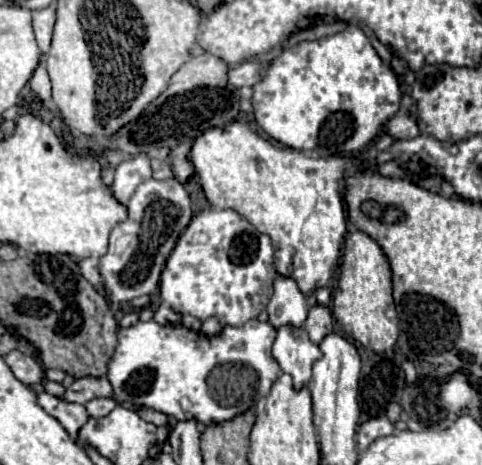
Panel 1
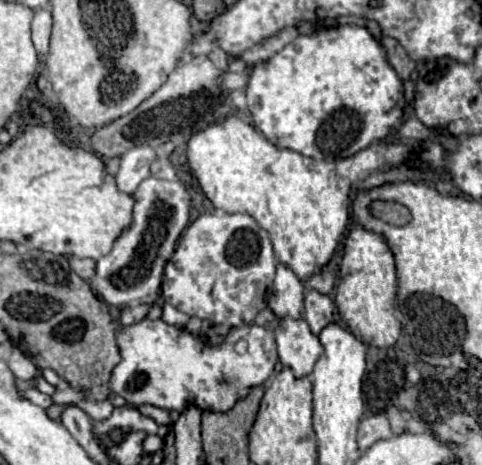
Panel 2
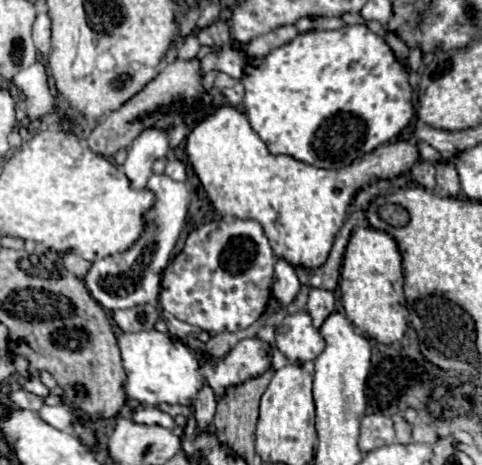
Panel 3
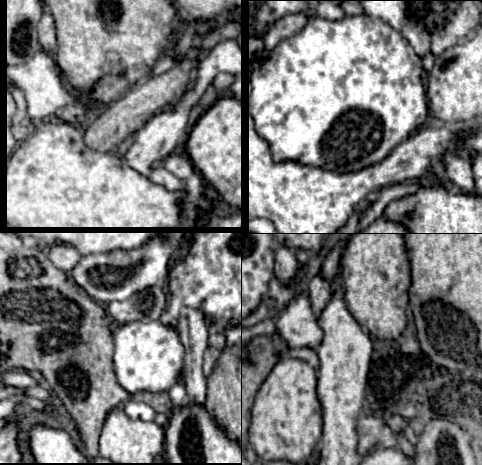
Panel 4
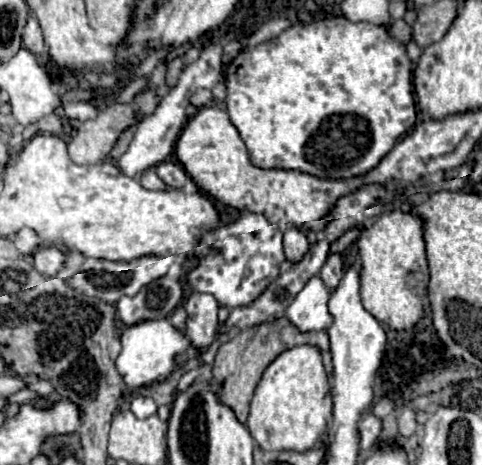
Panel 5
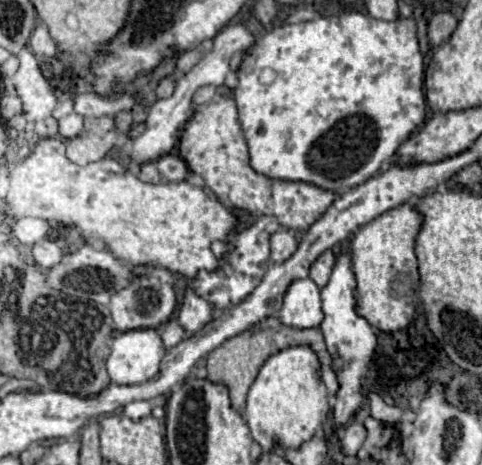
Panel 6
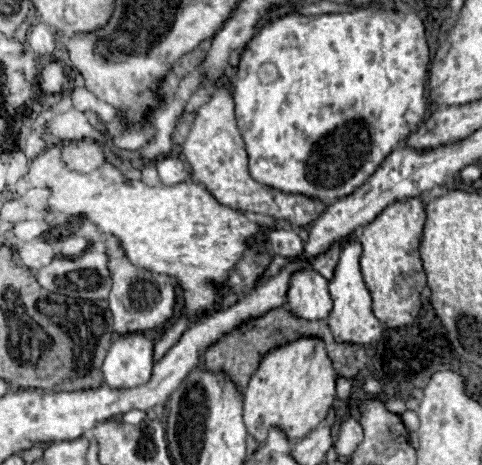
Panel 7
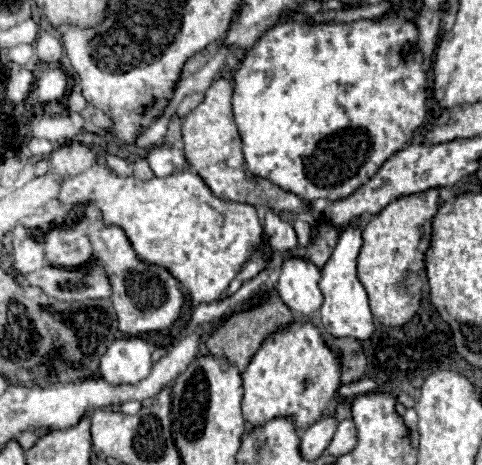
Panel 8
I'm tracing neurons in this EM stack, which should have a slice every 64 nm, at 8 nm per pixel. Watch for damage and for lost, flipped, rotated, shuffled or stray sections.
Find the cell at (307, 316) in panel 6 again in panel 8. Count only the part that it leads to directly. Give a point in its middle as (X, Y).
(298, 285)

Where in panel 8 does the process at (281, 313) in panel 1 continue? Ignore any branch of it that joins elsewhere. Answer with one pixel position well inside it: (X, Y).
(281, 235)

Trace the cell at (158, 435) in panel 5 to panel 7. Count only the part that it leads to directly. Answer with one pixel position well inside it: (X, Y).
(142, 451)

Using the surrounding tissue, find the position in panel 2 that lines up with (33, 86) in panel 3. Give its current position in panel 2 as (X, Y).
(30, 86)

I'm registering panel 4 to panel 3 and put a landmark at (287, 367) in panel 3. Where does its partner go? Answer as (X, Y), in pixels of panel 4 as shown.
(286, 367)

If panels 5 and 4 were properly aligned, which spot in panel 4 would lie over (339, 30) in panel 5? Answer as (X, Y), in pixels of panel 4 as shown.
(362, 25)

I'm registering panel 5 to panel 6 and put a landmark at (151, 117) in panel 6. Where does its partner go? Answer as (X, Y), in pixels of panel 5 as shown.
(145, 121)

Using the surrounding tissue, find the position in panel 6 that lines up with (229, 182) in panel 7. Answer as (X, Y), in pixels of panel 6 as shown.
(226, 174)

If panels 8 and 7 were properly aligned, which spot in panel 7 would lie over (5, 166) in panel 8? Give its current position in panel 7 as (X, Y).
(9, 166)

